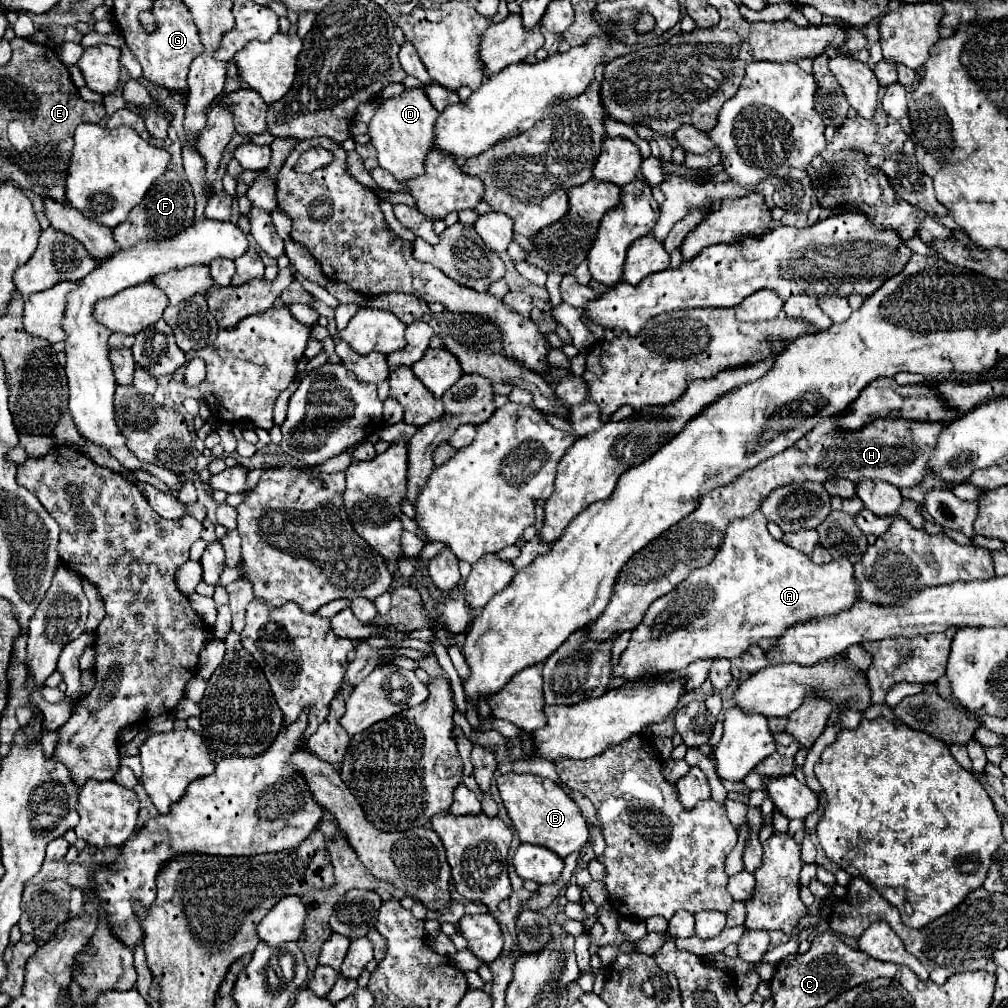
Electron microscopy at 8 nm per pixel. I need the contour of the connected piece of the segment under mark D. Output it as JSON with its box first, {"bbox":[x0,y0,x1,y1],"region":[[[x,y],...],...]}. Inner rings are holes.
{"bbox":[369,88,439,182],"region":[[[421,88],[405,90],[403,94],[379,104],[379,110],[369,122],[369,136],[371,144],[377,150],[379,166],[391,172],[401,182],[425,174],[425,156],[435,148],[433,140],[437,116],[439,112],[433,108]]]}

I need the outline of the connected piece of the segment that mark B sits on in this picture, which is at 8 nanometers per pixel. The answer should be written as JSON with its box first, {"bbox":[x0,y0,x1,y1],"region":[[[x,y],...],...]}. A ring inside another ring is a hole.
{"bbox":[497,774,589,858],"region":[[[503,774],[497,778],[497,788],[522,843],[545,846],[559,858],[587,844],[589,830],[579,806],[553,780],[535,774]]]}

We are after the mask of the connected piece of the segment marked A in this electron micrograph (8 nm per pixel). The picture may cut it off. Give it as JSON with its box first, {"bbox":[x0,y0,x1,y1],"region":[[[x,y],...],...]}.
{"bbox":[613,512,857,680],"region":[[[753,512],[747,518],[731,520],[721,550],[709,566],[693,570],[677,590],[651,604],[645,620],[631,632],[631,640],[613,668],[613,676],[637,680],[643,670],[649,674],[669,674],[679,672],[701,658],[741,658],[749,646],[763,638],[777,640],[787,628],[799,622],[835,616],[849,610],[855,604],[855,592],[857,584],[853,582],[853,564],[849,560],[841,558],[825,566],[817,566],[809,556],[775,540],[767,532],[767,520],[761,512]]]}

